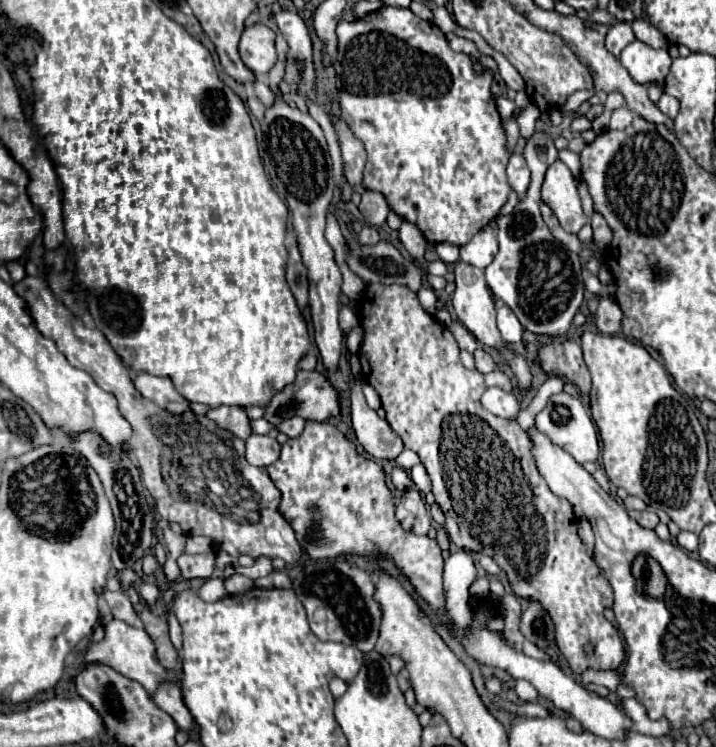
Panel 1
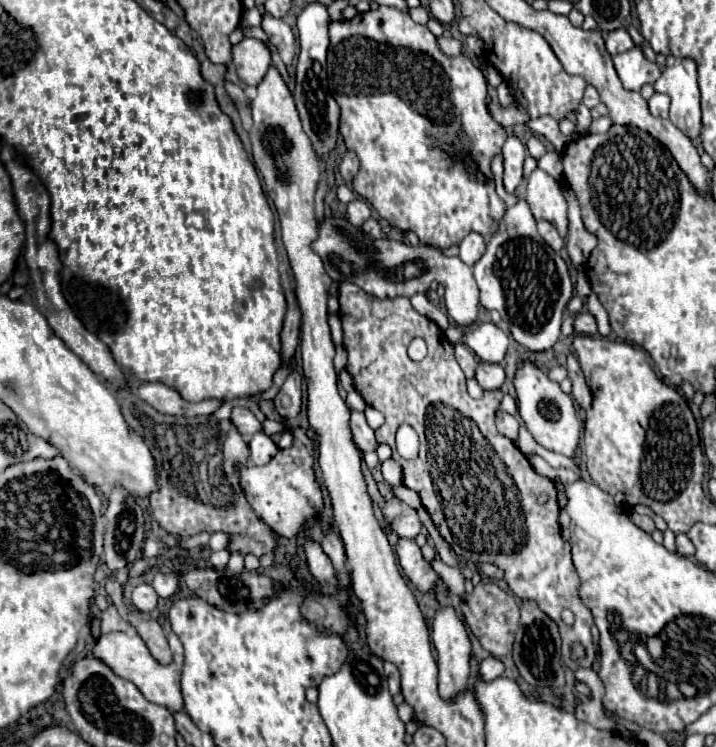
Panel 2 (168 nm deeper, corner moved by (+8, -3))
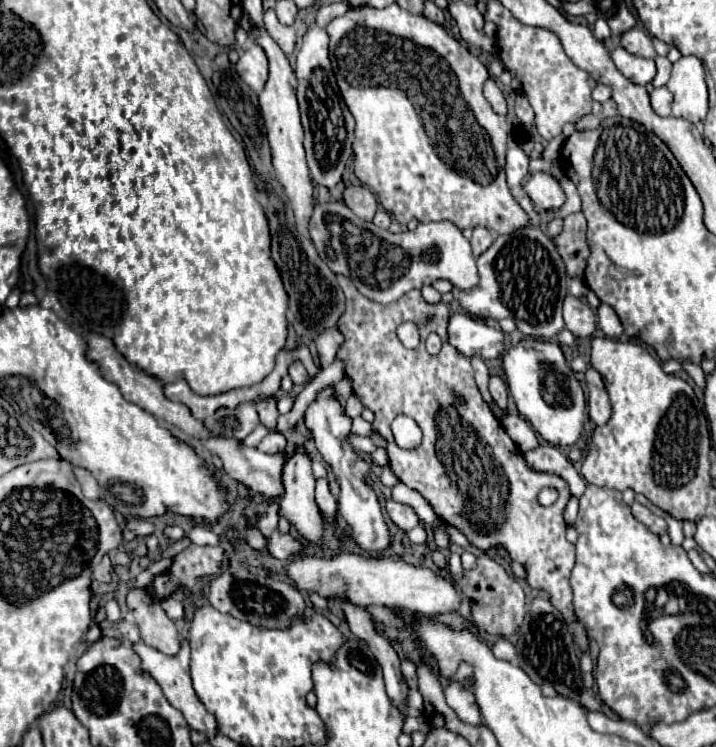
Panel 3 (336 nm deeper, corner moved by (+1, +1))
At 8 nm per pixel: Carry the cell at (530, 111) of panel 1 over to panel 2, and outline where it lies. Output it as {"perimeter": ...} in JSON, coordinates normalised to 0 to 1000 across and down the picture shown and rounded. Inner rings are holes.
{"perimeter":[[[715,179],[707,185],[701,206],[704,206],[704,252],[707,257],[718,260],[718,254],[729,244],[729,220],[735,209],[735,195],[723,182]]]}

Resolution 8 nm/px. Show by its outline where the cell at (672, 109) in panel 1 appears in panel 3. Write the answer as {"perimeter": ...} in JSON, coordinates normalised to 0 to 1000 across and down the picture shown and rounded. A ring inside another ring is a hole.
{"perimeter":[[[926,115],[915,118],[909,126],[909,142],[920,155],[934,155],[937,153],[937,139],[940,139],[940,126]]]}

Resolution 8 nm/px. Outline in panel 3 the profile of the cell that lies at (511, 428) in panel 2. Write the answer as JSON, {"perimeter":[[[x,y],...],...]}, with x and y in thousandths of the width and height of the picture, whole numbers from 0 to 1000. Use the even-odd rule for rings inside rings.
{"perimeter":[[[708,554],[703,562],[700,562],[705,578],[714,584],[714,589],[722,594],[722,600],[728,605],[739,605],[739,602],[747,602],[753,600],[753,589],[747,584],[747,576],[736,568],[733,560],[728,557],[714,557]]]}

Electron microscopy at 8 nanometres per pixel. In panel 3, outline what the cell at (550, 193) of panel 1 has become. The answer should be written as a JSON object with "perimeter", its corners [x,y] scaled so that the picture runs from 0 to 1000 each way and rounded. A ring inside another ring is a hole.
{"perimeter":[[[761,230],[742,233],[730,252],[739,260],[744,276],[756,281],[778,281],[789,270],[789,257],[784,254],[781,244]]]}

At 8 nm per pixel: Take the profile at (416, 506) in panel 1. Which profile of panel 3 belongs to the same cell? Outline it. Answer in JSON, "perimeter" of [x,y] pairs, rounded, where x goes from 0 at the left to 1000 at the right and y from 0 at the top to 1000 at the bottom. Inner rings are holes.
{"perimeter":[[[541,669],[538,683],[541,683],[543,693],[546,693],[560,710],[566,710],[566,712],[574,710],[574,707],[580,707],[580,704],[585,704],[585,693],[582,693],[582,688],[580,688],[577,680],[568,677],[568,675],[557,675],[557,672]]]}

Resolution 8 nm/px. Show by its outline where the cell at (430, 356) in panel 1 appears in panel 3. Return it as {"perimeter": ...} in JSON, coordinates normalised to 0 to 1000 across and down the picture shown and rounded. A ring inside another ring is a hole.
{"perimeter":[[[471,369],[471,375],[485,396],[485,415],[471,434],[482,450],[482,458],[471,469],[471,482],[482,490],[493,527],[504,535],[507,546],[524,554],[518,570],[541,589],[549,635],[571,653],[588,659],[605,683],[622,699],[647,710],[669,736],[703,731],[719,752],[733,758],[739,784],[767,795],[770,809],[789,825],[803,859],[820,867],[820,846],[800,825],[800,793],[795,784],[803,755],[803,731],[789,723],[792,704],[786,696],[786,680],[797,667],[795,651],[778,635],[742,629],[722,594],[675,538],[658,485],[624,458],[627,412],[619,404],[596,407],[588,388],[574,388],[554,404],[535,410],[501,394],[485,369]],[[566,428],[585,436],[588,461],[580,469],[568,469],[552,447],[554,436]],[[599,444],[610,444],[619,458],[610,477],[599,477],[594,469]],[[554,554],[566,554],[585,568],[591,589],[582,600],[563,602],[552,594],[543,565]],[[756,653],[775,653],[781,659],[772,677],[761,680],[750,672]]]}

